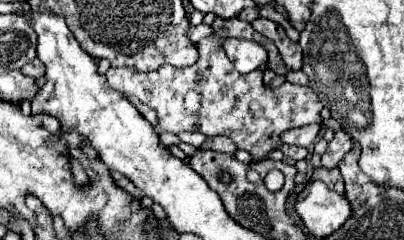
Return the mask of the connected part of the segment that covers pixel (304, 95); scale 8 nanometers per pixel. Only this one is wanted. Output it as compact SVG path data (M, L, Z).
M210 36L196 44L198 44L198 60L190 68L172 68L168 64L164 64L152 72L136 72L134 68L110 68L106 72L106 80L120 94L124 94L124 96L132 94L140 102L144 102L146 106L156 110L156 114L158 114L156 132L158 134L160 132L180 134L184 130L198 130L204 136L224 134L224 136L232 138L240 150L246 150L252 156L252 162L264 160L264 158L268 158L270 152L278 150L282 144L282 140L280 140L282 132L286 132L290 128L300 128L300 126L306 126L312 122L322 122L322 118L320 118L322 102L318 100L318 96L314 94L314 90L310 86L298 86L298 84L284 82L278 88L270 88L264 84L263 74L258 70L252 74L236 72L232 62L224 54L220 38Z

